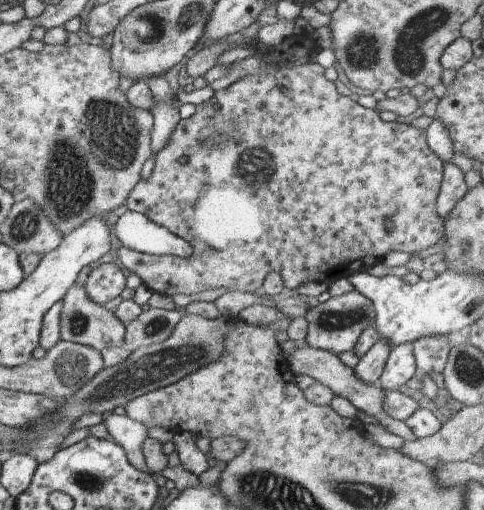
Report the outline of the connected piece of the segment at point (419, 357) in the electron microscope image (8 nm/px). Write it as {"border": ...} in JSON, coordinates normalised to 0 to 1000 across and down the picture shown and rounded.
{"border":[[[888,655],[853,667],[851,692],[860,725],[872,733],[909,733],[930,690],[926,655]]]}

